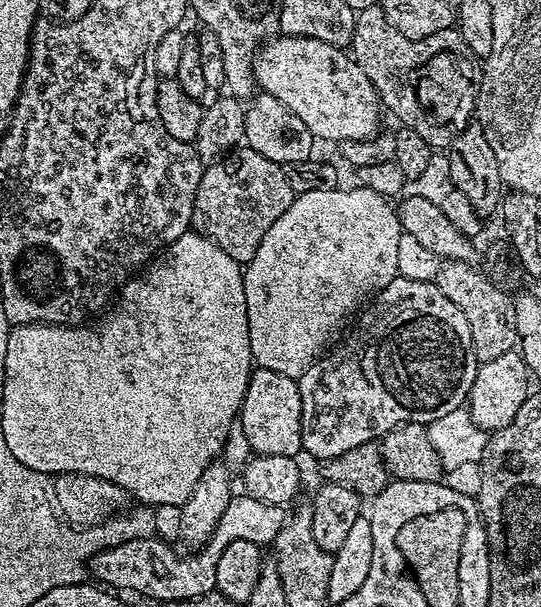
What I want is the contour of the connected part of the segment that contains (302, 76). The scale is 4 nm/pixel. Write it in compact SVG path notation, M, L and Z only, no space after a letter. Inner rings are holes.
M282 34L274 40L268 40L262 48L256 51L253 57L256 85L266 95L277 98L305 126L311 131L312 137L323 140L365 141L370 140L380 131L379 112L381 105L379 95L375 93L373 82L365 78L365 70L357 66L354 59L344 49L334 48L316 40L309 40L304 36L284 36Z

